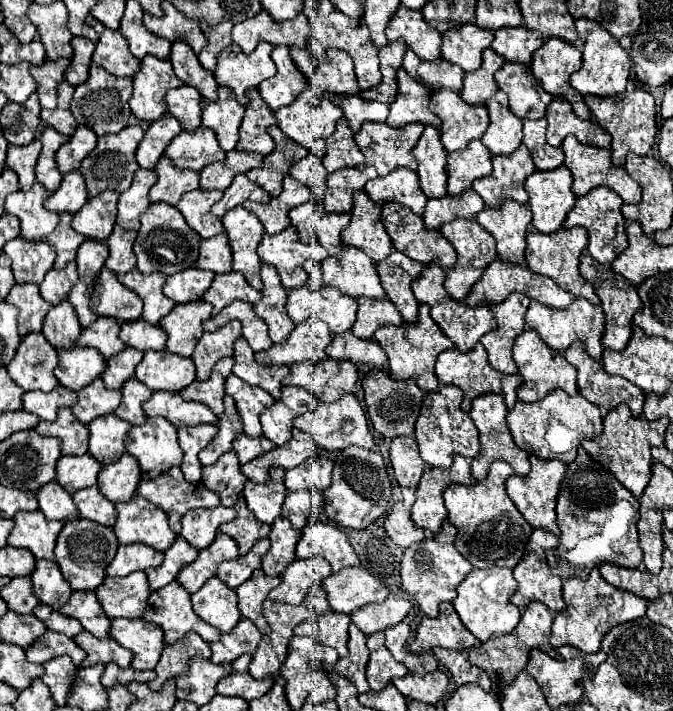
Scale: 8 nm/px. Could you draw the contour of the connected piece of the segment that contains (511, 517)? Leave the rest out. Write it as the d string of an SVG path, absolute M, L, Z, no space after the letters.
M497 460L491 464L485 480L475 482L471 486L451 484L443 490L443 500L447 506L447 520L457 528L455 548L463 554L465 560L473 564L473 568L491 568L491 566L507 566L513 568L519 564L525 542L531 536L533 528L523 518L523 514L515 508L505 492L505 480L513 474L513 468Z

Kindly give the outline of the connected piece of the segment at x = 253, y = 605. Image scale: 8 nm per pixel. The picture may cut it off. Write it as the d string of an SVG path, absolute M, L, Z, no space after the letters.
M259 570L259 572L253 572L253 576L237 588L237 596L239 596L237 604L239 604L241 616L249 618L259 628L261 634L271 632L269 624L263 618L261 604L267 598L269 590L275 588L277 584L281 584L279 576L267 576L263 570Z

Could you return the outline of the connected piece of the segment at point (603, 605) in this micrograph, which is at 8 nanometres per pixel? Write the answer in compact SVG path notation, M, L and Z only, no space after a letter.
M595 568L587 580L581 578L567 578L563 582L563 600L565 600L565 610L557 612L553 620L553 632L549 638L549 644L553 648L557 646L575 646L583 652L597 652L601 648L601 638L615 628L617 624L641 618L647 610L647 598L639 598L627 590L613 588L609 582L603 580L599 574L599 568Z

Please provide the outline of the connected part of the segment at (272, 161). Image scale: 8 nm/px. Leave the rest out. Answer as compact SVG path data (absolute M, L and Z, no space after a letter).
M271 126L267 130L275 140L275 150L263 158L261 168L253 168L251 172L247 172L247 178L259 184L261 188L265 188L275 198L281 194L283 178L287 176L291 164L301 160L307 154L307 148L303 148L301 144L295 144L277 126Z

